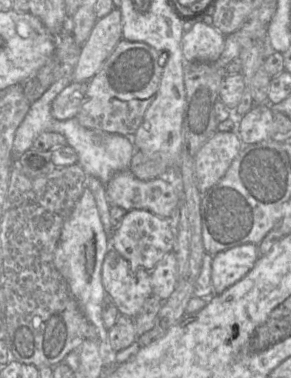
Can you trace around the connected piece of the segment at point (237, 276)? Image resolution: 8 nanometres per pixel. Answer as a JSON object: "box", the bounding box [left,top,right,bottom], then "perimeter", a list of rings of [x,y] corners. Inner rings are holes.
{"box":[211,243,259,295],"perimeter":[[[253,243],[233,247],[214,255],[211,267],[214,295],[220,295],[246,276],[259,257],[258,245]]]}

